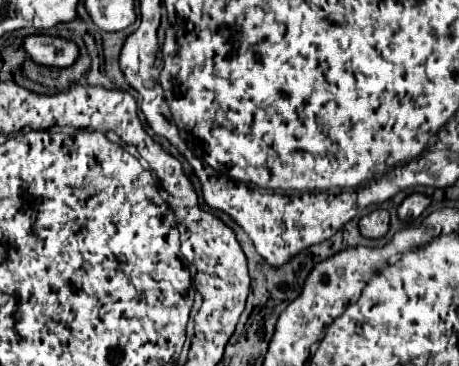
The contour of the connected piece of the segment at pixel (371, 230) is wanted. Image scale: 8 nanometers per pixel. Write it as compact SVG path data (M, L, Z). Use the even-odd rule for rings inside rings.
M375 209L373 213L361 217L359 229L361 229L363 237L369 237L369 239L383 237L387 233L387 229L389 229L389 211Z

